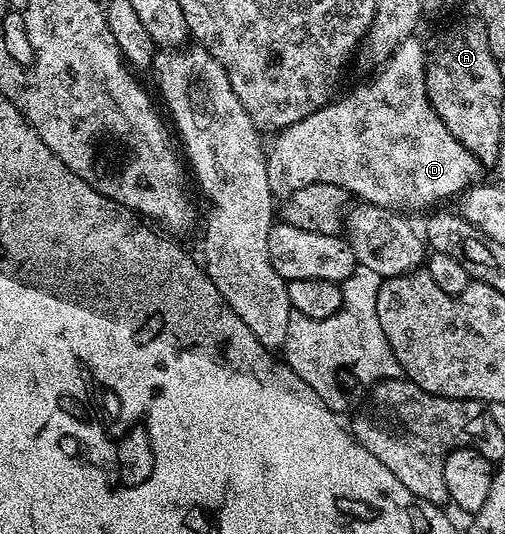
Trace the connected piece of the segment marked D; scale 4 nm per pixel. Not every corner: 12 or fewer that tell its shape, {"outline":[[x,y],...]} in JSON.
{"outline":[[413,37],[273,138],[273,196],[403,212],[481,182]]}

